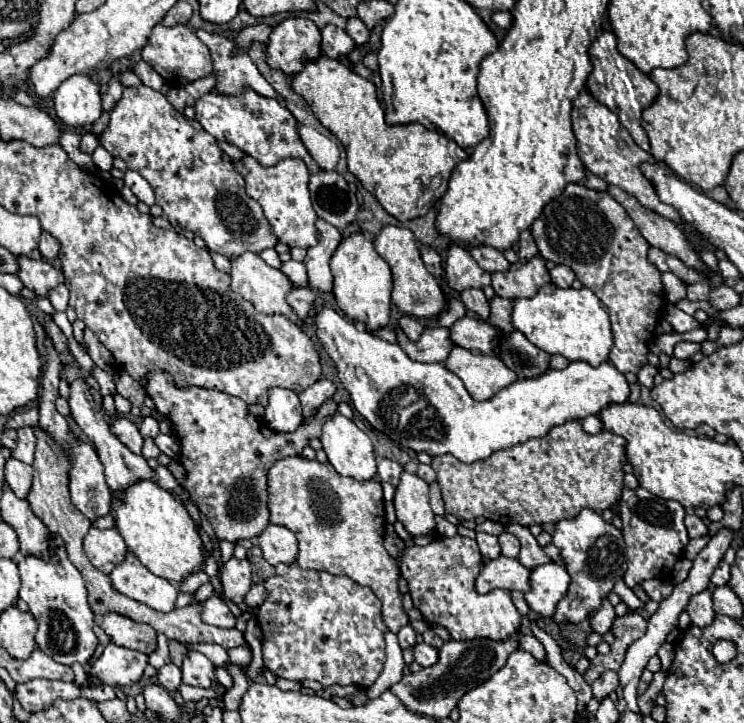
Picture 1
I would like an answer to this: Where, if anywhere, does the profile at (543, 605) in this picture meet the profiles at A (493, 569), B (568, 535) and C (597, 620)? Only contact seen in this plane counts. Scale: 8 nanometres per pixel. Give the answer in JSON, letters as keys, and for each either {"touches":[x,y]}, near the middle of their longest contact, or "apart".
{"A":{"touches":[530,582]},"B":{"touches":[567,590]},"C":"apart"}

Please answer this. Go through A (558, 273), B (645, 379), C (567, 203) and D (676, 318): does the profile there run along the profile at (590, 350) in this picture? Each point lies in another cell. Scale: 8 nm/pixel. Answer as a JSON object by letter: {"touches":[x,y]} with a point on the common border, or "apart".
{"A":{"touches":[559,286]},"B":"apart","C":{"touches":[608,317]},"D":"apart"}

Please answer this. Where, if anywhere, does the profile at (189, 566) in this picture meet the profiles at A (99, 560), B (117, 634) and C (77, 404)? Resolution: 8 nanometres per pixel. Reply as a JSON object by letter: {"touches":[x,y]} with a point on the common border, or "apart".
{"A":{"touches":[122,537]},"B":"apart","C":{"touches":[132,485]}}

